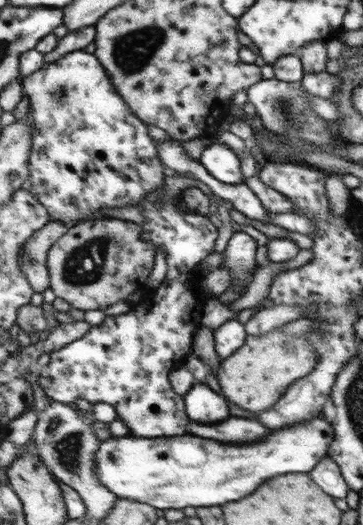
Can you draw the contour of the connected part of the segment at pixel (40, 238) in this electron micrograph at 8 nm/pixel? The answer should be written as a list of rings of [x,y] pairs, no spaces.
[[[54,221],[48,223],[42,231],[36,231],[27,240],[23,248],[23,256],[20,259],[20,267],[31,281],[35,292],[44,294],[51,288],[51,273],[49,272],[49,252],[55,246],[55,242],[69,231],[70,227],[63,222]]]

